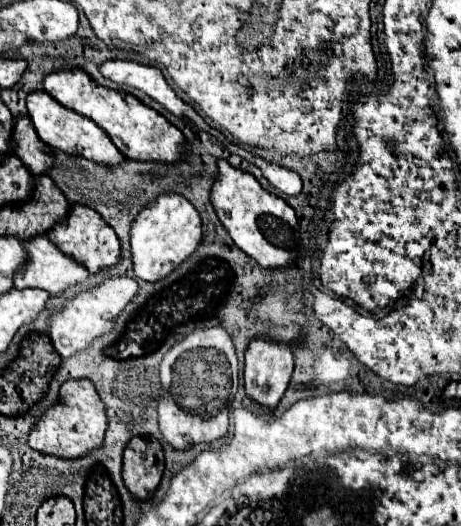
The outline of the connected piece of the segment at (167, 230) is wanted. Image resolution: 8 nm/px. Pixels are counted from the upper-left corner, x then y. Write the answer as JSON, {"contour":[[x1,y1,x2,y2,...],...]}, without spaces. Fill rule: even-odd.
{"contour":[[164,193,142,209,132,225,130,235,134,273,148,283,156,283,166,279,166,275,170,275,178,263,184,263,190,259,190,255,194,255,198,243,202,241,202,221,198,211,182,195]]}

